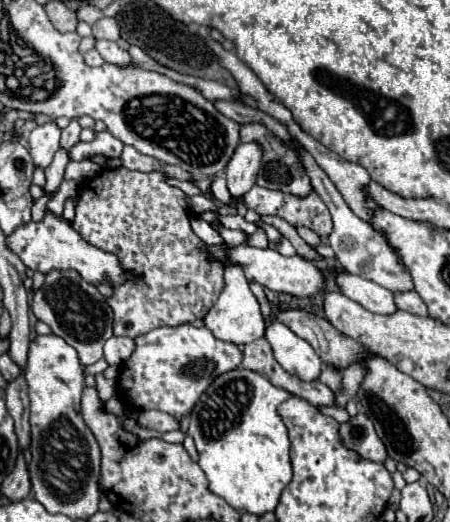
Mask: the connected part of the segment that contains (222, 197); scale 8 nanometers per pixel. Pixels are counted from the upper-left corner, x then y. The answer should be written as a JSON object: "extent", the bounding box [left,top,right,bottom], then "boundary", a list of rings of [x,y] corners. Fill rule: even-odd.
{"extent":[211,177,237,203],"boundary":[[[215,177],[213,185],[211,185],[211,193],[213,193],[213,197],[215,197],[217,201],[221,201],[221,203],[237,203],[235,200],[231,199],[231,193],[229,193],[229,189],[227,189],[225,177]]]}

